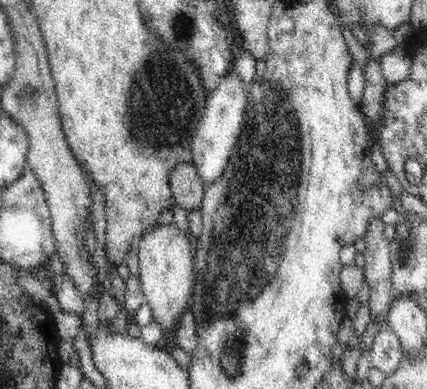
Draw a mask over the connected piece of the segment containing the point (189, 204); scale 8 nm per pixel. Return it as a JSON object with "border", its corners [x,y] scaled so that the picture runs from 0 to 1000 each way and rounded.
{"border":[[[452,419],[407,427],[396,445],[396,478],[412,524],[438,548],[471,532],[480,481]]]}

